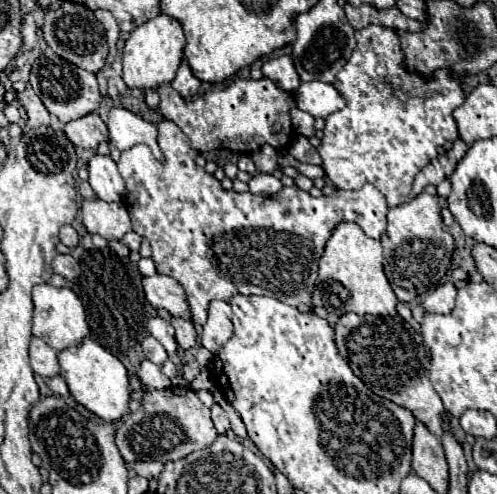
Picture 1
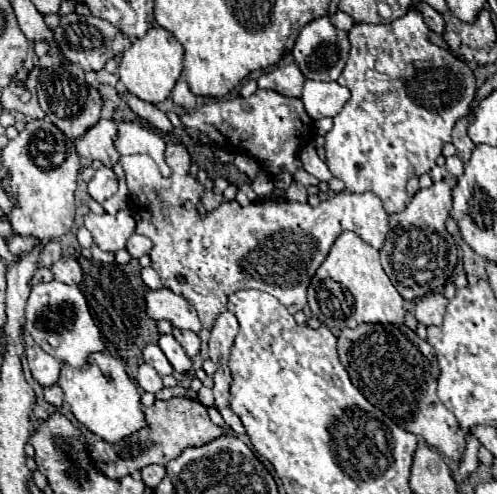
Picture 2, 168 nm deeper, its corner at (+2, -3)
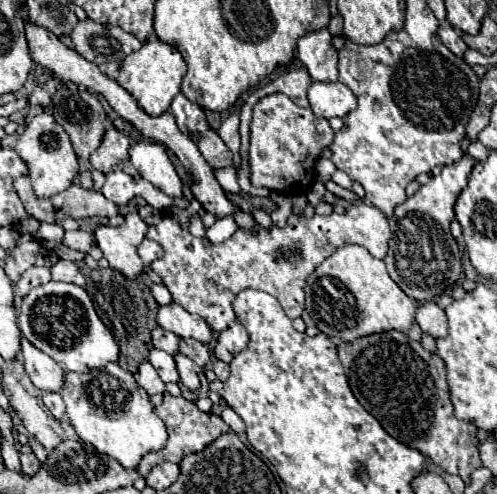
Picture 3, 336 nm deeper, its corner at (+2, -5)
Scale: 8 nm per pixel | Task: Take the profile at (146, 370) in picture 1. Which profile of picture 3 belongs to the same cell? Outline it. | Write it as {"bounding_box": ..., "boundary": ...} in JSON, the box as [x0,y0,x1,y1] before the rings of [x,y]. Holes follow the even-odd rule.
{"bounding_box":[137,362,165,394],"boundary":[[[143,362],[137,372],[137,384],[147,392],[147,394],[163,394],[165,392],[165,382],[159,378],[155,368],[149,362]]]}

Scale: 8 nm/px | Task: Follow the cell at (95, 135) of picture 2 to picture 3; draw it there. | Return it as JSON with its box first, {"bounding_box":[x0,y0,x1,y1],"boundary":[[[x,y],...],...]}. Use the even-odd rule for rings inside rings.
{"bounding_box":[89,126,131,174],"boundary":[[[109,126],[105,130],[101,146],[89,158],[91,166],[103,174],[119,170],[119,166],[123,166],[123,162],[127,160],[129,144],[131,144],[129,136],[119,132],[115,126]]]}

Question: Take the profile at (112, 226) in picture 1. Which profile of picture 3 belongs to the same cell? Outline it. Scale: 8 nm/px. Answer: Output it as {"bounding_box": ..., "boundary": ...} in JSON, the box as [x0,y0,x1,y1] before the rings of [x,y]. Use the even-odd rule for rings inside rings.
{"bounding_box":[95,212,149,280],"boundary":[[[131,212],[125,216],[121,226],[99,224],[95,228],[95,240],[111,268],[133,280],[145,270],[145,264],[141,264],[141,258],[137,256],[137,244],[141,244],[147,230],[149,226],[141,220],[141,216]]]}

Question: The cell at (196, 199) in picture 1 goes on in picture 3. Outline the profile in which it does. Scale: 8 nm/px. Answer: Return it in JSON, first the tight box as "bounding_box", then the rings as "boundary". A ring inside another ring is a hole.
{"bounding_box":[147,202,391,332],"boundary":[[[353,202],[343,214],[315,214],[313,218],[291,214],[283,228],[277,224],[269,230],[263,226],[257,226],[257,230],[239,228],[223,244],[211,244],[205,236],[193,238],[191,232],[171,218],[169,212],[163,212],[159,226],[149,226],[147,238],[159,242],[163,248],[163,256],[157,258],[151,268],[169,288],[173,302],[183,306],[187,312],[201,316],[211,330],[221,332],[233,324],[235,312],[231,302],[245,288],[263,290],[275,296],[291,320],[299,318],[305,308],[305,280],[325,258],[349,242],[367,248],[375,258],[383,258],[387,254],[391,228],[387,216],[377,206]]]}

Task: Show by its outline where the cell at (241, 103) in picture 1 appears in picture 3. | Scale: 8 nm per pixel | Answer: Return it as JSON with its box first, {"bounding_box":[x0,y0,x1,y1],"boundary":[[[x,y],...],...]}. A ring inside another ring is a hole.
{"bounding_box":[251,94,333,196],"boundary":[[[271,94],[253,106],[251,118],[251,182],[275,192],[289,192],[293,196],[305,194],[313,184],[313,166],[325,146],[333,142],[333,130],[327,118],[317,118],[311,108],[301,108],[285,94]]]}

